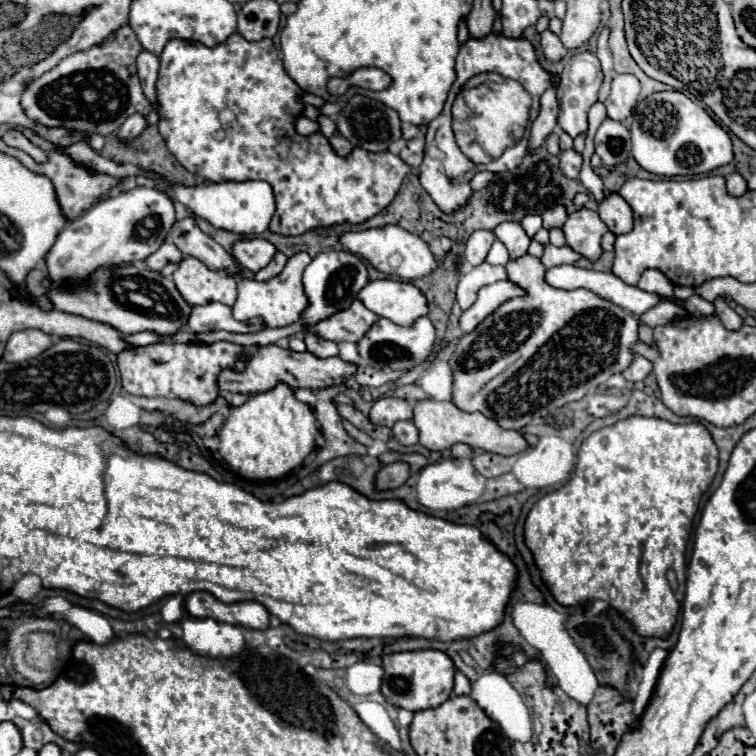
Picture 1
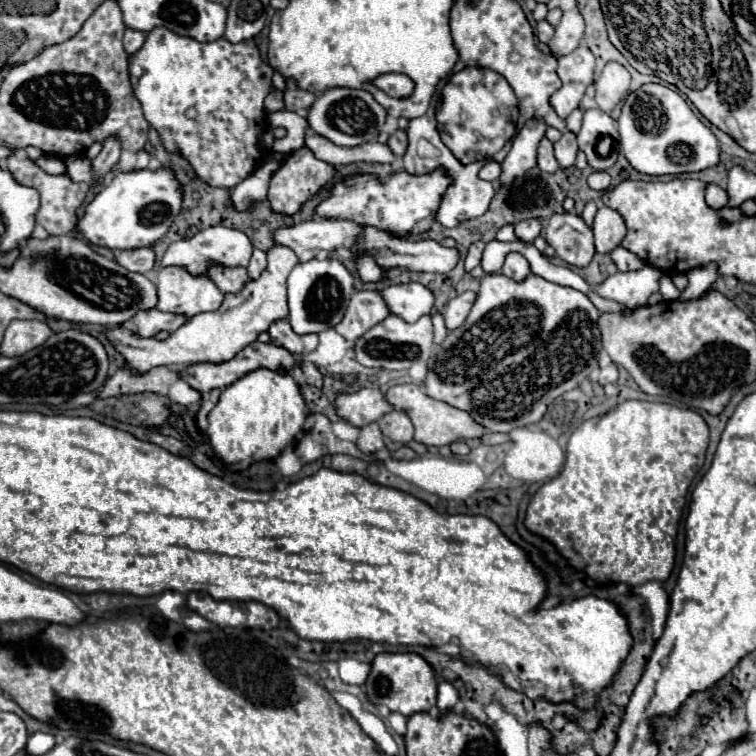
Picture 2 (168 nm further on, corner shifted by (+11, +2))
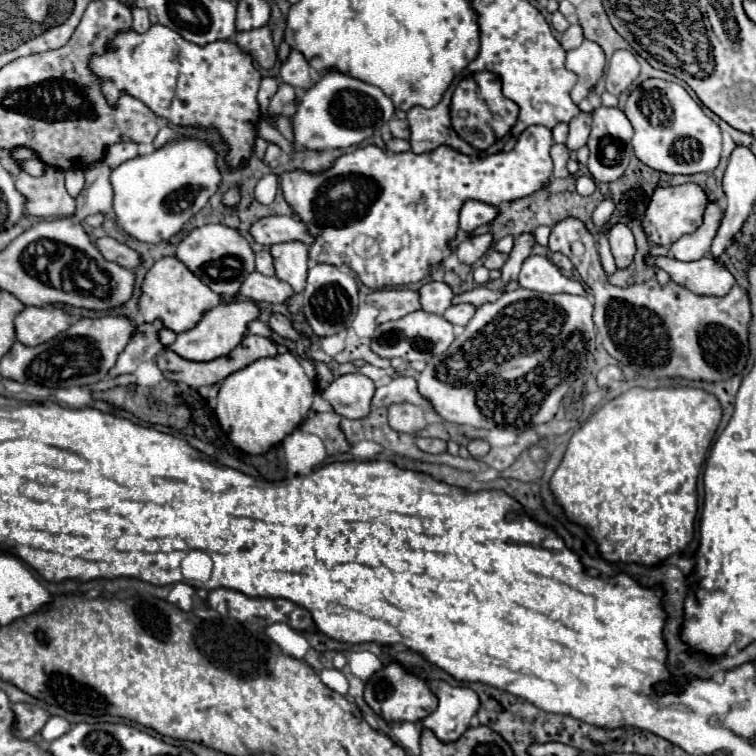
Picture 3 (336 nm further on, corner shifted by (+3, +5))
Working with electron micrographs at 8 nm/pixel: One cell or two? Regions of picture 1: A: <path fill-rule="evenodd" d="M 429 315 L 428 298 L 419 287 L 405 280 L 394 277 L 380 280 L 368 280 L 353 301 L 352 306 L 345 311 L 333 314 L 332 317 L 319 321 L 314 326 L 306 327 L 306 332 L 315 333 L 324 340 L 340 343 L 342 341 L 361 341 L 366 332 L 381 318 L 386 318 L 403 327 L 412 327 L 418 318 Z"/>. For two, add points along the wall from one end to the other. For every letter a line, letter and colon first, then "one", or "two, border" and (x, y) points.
A: two, border (357, 298), (369, 308), (381, 317)

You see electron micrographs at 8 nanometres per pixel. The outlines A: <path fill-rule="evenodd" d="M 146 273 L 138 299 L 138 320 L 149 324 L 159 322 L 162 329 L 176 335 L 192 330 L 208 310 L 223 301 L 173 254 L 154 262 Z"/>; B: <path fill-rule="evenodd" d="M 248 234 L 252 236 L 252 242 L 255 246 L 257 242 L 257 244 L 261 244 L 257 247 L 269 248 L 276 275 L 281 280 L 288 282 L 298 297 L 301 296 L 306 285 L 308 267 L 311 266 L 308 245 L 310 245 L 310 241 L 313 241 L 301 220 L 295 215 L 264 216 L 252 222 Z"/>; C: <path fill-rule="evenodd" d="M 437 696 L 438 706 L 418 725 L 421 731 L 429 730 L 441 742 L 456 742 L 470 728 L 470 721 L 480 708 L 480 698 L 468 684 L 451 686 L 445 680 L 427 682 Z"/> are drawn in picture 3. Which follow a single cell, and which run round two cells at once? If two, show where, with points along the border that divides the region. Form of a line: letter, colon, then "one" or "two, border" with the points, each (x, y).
A: one
B: two, border (307, 245), (299, 239), (292, 239), (279, 241), (269, 248)
C: one

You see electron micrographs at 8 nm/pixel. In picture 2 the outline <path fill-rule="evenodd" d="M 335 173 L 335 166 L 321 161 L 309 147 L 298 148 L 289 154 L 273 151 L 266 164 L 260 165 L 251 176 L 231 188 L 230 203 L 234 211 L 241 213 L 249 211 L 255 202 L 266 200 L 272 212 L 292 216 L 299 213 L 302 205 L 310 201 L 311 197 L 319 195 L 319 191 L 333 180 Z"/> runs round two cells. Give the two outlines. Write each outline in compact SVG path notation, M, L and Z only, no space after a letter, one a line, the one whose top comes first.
M301 147L286 154L281 166L272 173L266 201L269 202L270 209L280 215L292 216L299 211L304 203L311 200L311 197L319 195L323 189L335 177L335 166L317 158L309 147Z
M273 151L266 164L260 165L251 176L231 188L230 203L234 211L249 211L255 202L266 200L271 175L285 157L286 154Z

